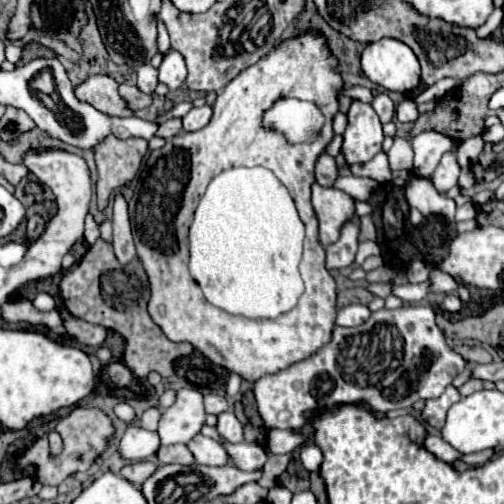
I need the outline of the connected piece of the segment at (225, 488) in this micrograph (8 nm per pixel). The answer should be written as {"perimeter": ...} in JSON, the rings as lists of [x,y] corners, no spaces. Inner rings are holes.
{"perimeter":[[[227,465],[223,469],[215,469],[215,479],[213,479],[213,489],[211,489],[211,497],[219,497],[221,493],[227,495],[231,493],[235,487],[249,483],[249,481],[259,481],[261,479],[261,469],[247,473],[241,469],[235,469],[233,465]]]}

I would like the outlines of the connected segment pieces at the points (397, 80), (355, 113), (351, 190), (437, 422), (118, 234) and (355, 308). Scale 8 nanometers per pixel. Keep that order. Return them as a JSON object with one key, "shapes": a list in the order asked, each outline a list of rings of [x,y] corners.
{"shapes":[[[[381,39],[367,45],[361,55],[361,69],[375,85],[399,93],[415,89],[421,77],[415,53],[395,39]]],[[[351,101],[347,111],[347,127],[343,133],[341,153],[347,165],[373,159],[381,151],[383,125],[369,103]]],[[[337,177],[337,181],[333,183],[335,187],[339,187],[341,191],[345,191],[347,195],[351,195],[353,199],[359,199],[359,201],[367,201],[371,191],[377,187],[375,181],[367,179],[367,177]]],[[[449,385],[441,397],[437,397],[435,401],[427,401],[427,403],[425,403],[423,421],[425,421],[429,427],[441,429],[443,423],[445,423],[447,409],[449,409],[453,403],[457,403],[459,399],[461,399],[461,395],[457,393],[457,389],[455,389],[453,385]]],[[[121,195],[113,199],[113,249],[119,259],[119,263],[127,265],[137,257],[133,237],[131,237],[131,225],[127,215],[127,203]]],[[[347,305],[343,309],[339,309],[337,313],[337,325],[339,327],[357,327],[361,323],[365,323],[369,319],[371,311],[365,305]]]]}

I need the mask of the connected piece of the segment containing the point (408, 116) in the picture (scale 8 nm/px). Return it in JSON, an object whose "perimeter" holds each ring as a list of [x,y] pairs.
{"perimeter":[[[405,99],[403,103],[397,105],[397,119],[401,123],[415,123],[417,117],[419,117],[419,113],[417,113],[417,107],[411,99]]]}

